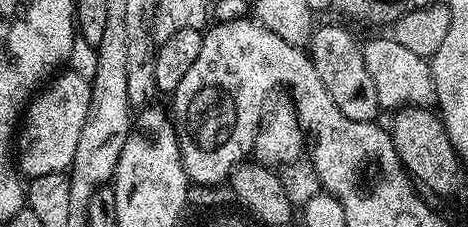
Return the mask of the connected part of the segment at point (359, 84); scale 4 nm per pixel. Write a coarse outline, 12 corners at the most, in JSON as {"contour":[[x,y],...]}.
{"contour":[[314,27],[309,57],[349,120],[381,114],[360,43]]}

